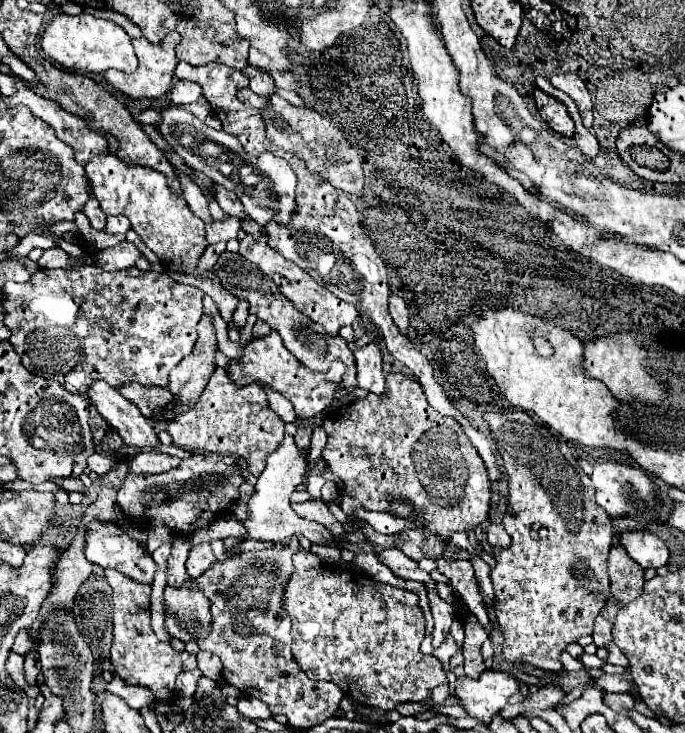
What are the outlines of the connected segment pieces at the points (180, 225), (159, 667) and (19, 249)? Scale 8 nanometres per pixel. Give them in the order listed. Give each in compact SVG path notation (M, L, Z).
M115 155L93 157L85 165L85 171L101 211L105 215L125 215L131 221L135 233L139 233L143 243L159 257L165 267L195 275L211 273L197 269L197 261L207 247L205 223L187 207L183 195L175 195L169 189L165 175L161 177L161 173L155 173L149 167L127 165Z
M107 569L105 571L105 577L113 589L113 605L115 605L115 611L113 611L113 645L111 645L111 665L113 665L113 671L127 683L127 685L145 685L147 689L151 689L157 697L159 697L159 703L173 703L175 701L175 679L181 671L187 671L187 669L195 669L197 667L197 661L195 661L195 655L183 651L183 653L177 653L171 649L169 643L161 643L151 625L149 625L149 595L151 595L151 585L141 585L113 569Z
M29 233L20 240L19 245L5 252L6 259L26 257L27 254L34 248L47 250L56 247L56 244L50 238L42 237L35 233Z

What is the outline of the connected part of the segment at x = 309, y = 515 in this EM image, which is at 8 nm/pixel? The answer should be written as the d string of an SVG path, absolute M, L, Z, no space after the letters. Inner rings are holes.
M307 501L307 503L297 503L293 505L293 511L309 521L317 521L321 525L325 525L329 529L329 533L333 533L333 537L341 537L341 541L347 539L347 531L343 529L343 525L333 517L333 513L327 509L327 505L323 505L321 501Z

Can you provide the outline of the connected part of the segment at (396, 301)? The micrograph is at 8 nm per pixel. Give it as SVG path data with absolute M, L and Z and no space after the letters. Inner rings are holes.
M395 293L389 295L389 313L391 313L395 325L399 327L399 331L401 331L401 333L407 333L407 327L409 327L407 305L405 305L405 301L403 301L399 295L395 295Z

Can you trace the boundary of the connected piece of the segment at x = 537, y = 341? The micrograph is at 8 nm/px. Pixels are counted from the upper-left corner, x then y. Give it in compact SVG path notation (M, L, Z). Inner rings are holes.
M533 335L533 347L535 347L537 353L543 355L543 357L551 357L551 355L553 355L553 347L551 347L549 341L547 341L545 337L541 337L541 335Z

